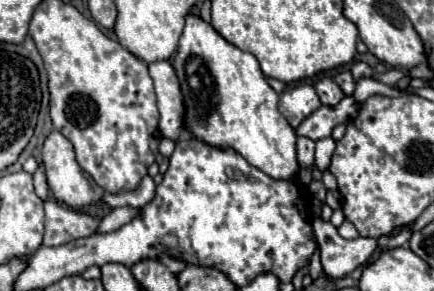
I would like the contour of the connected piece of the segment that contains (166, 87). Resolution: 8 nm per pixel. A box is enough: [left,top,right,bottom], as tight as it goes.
[149,62,183,138]

